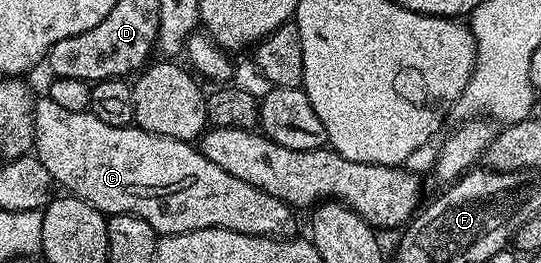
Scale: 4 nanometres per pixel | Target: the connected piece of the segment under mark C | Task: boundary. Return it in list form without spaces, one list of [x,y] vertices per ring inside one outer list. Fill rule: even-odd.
[[[47,96],[35,101],[33,124],[34,155],[44,164],[53,181],[64,186],[69,195],[95,206],[106,216],[130,213],[143,218],[156,233],[166,236],[203,228],[225,228],[247,236],[273,238],[297,235],[297,213],[286,202],[266,194],[266,190],[250,186],[250,182],[242,182],[242,178],[234,178],[234,174],[226,174],[222,166],[214,166],[214,162],[189,141],[150,134],[133,125],[107,125],[91,111],[65,110]]]

